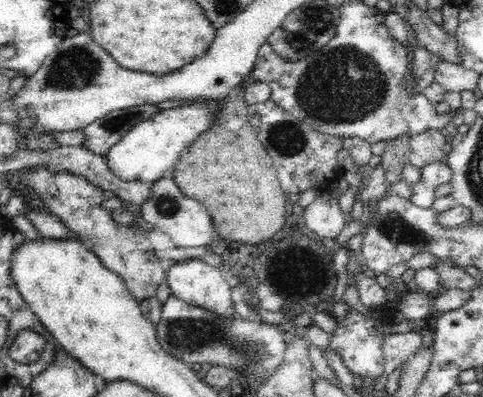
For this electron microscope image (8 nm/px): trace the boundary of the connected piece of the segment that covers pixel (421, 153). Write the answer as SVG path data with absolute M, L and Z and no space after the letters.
M430 129L411 137L409 163L422 169L428 164L444 161L448 154L449 139L440 129Z

